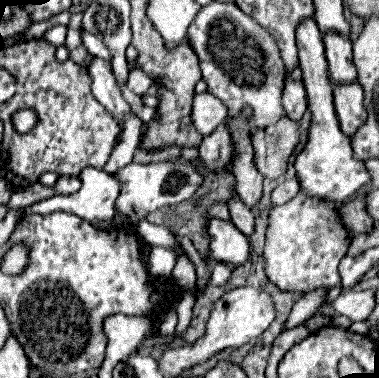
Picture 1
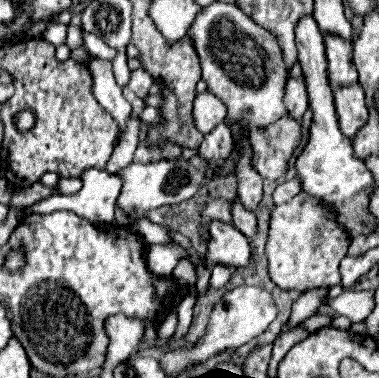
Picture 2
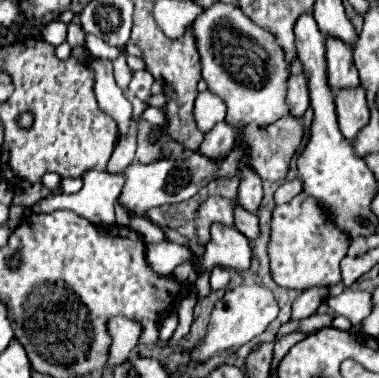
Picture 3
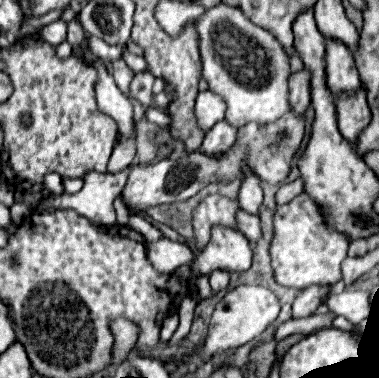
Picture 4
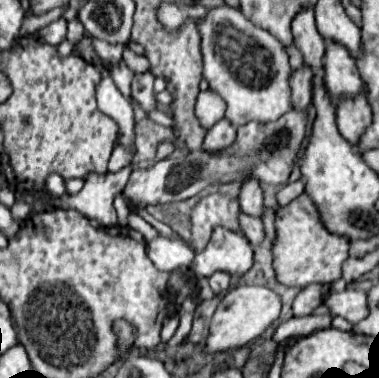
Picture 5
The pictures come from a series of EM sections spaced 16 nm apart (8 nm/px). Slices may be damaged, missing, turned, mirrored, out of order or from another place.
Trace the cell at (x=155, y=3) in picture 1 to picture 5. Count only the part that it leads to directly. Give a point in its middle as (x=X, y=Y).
(x=171, y=15)

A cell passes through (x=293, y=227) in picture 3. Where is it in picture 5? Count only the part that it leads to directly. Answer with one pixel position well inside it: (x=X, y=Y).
(x=305, y=254)

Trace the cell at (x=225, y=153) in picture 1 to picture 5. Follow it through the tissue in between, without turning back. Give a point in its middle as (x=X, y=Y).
(x=223, y=134)

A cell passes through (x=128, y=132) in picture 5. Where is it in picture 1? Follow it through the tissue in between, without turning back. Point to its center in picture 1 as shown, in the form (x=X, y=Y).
(x=107, y=92)

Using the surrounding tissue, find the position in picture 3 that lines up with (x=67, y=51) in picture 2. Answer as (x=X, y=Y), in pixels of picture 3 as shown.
(x=67, y=51)

